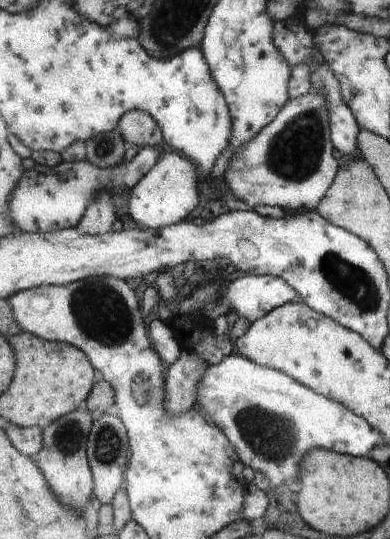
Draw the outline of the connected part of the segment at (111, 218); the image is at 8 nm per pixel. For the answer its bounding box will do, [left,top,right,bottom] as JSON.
[77,191,118,235]

